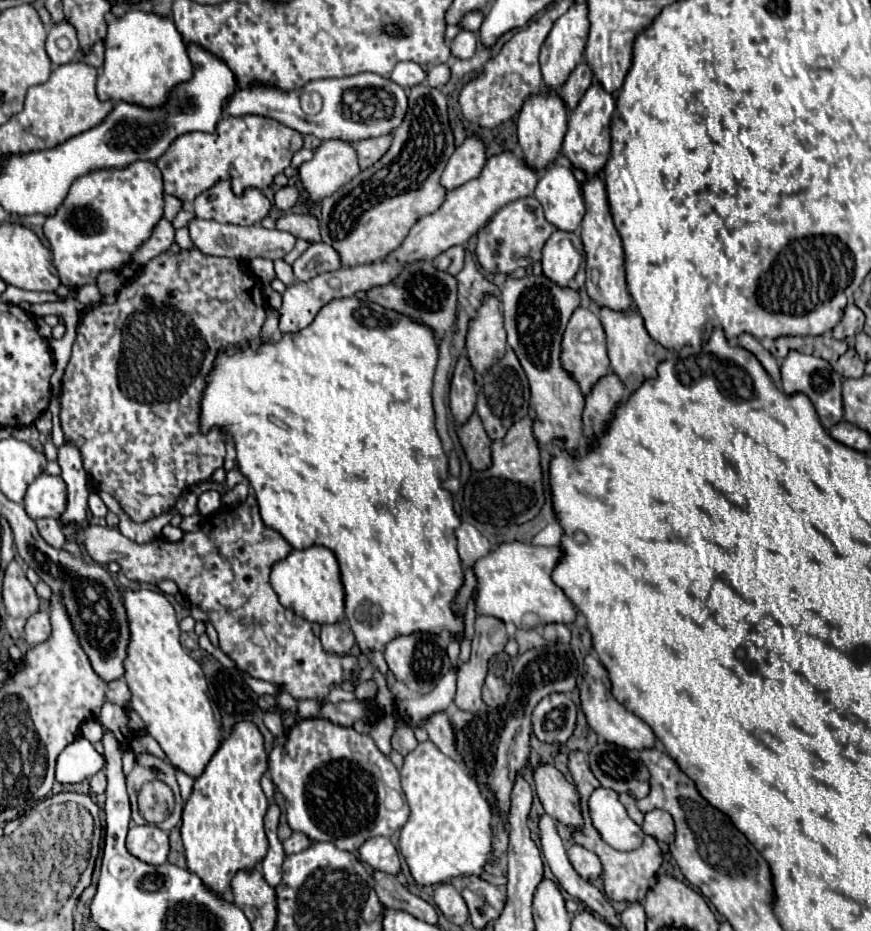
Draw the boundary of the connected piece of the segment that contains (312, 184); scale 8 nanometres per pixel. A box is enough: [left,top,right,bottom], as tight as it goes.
[299,140,359,202]

